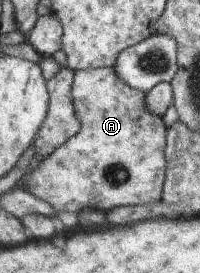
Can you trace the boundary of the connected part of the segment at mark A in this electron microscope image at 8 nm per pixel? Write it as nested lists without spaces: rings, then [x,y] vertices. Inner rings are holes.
[[[113,67],[77,70],[73,85],[75,109],[81,119],[81,131],[57,151],[38,160],[26,176],[26,189],[37,198],[48,202],[57,212],[79,213],[86,208],[98,210],[119,206],[161,203],[166,186],[169,161],[166,158],[168,129],[164,117],[147,109],[141,89],[133,89],[119,79]]]

